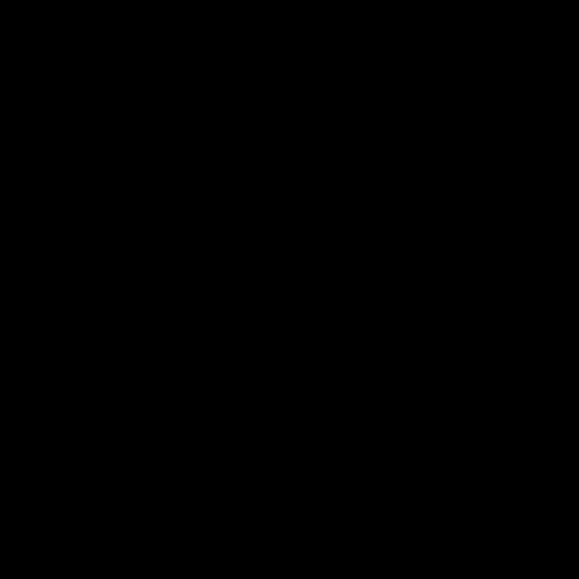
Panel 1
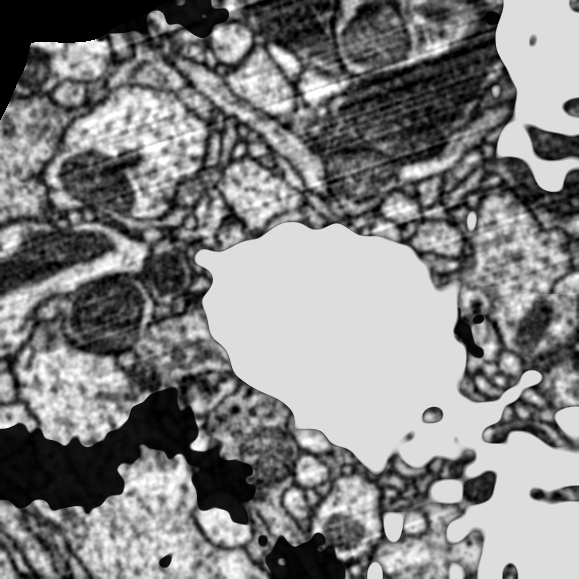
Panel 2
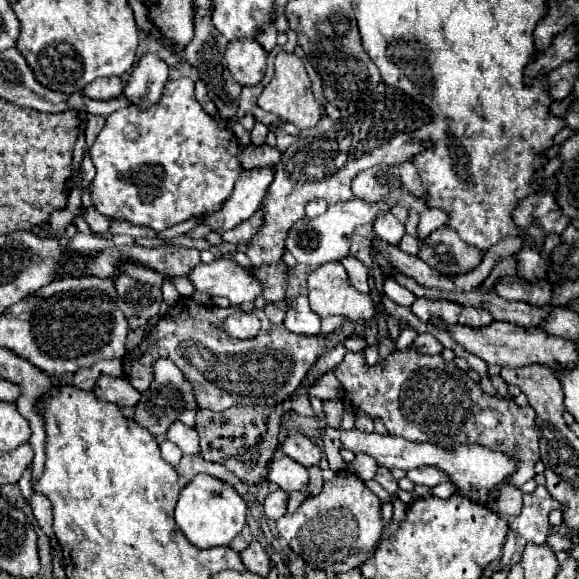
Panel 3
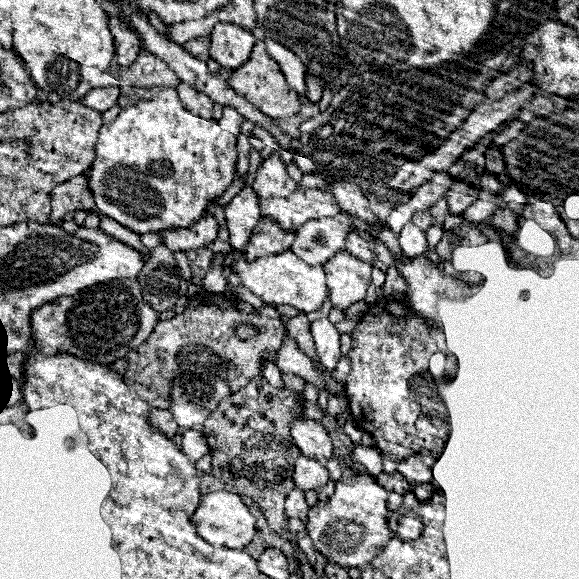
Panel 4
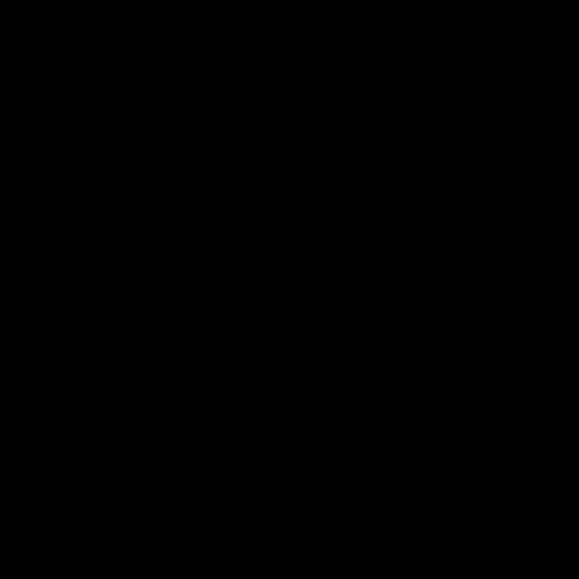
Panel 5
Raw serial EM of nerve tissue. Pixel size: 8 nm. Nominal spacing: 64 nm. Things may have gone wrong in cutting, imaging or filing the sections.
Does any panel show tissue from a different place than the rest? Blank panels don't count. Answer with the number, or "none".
none

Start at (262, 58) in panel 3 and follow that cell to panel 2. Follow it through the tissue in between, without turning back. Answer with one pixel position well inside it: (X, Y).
(232, 42)

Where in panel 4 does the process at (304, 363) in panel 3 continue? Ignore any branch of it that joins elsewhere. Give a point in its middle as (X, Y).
(203, 339)

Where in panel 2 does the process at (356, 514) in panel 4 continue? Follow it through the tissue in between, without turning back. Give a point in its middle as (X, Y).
(347, 525)

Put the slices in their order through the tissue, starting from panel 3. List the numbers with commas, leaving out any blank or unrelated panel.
3, 4, 2

